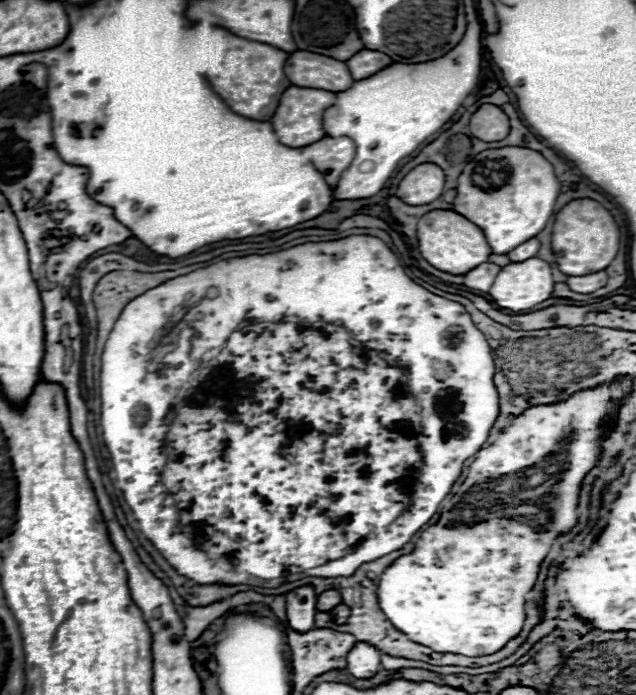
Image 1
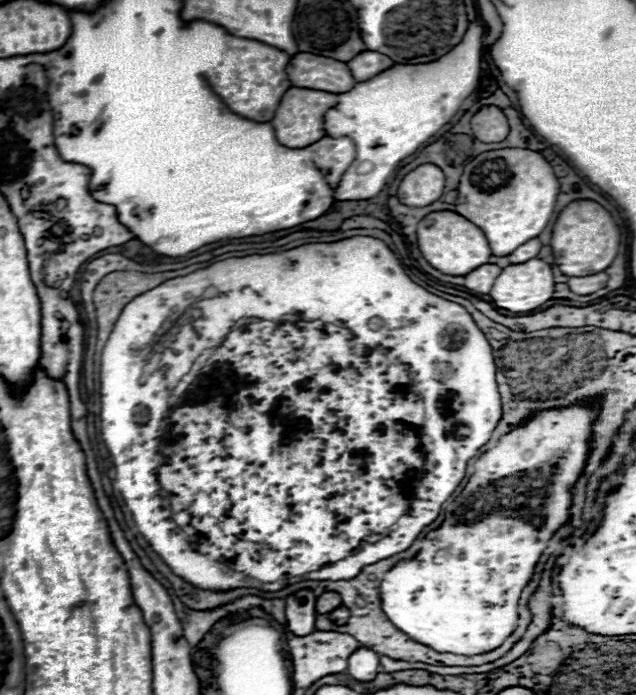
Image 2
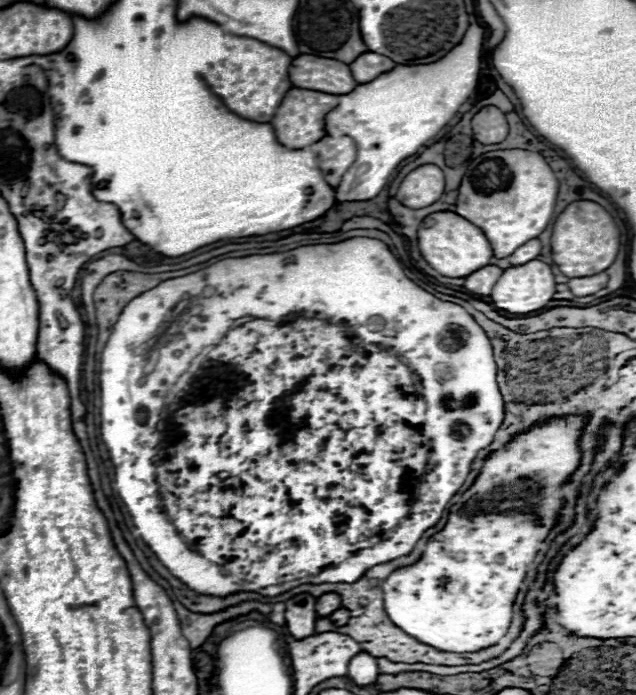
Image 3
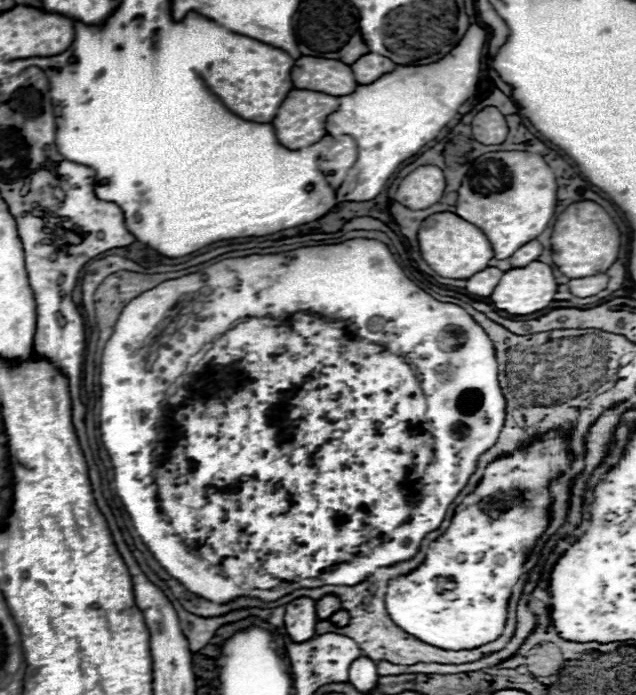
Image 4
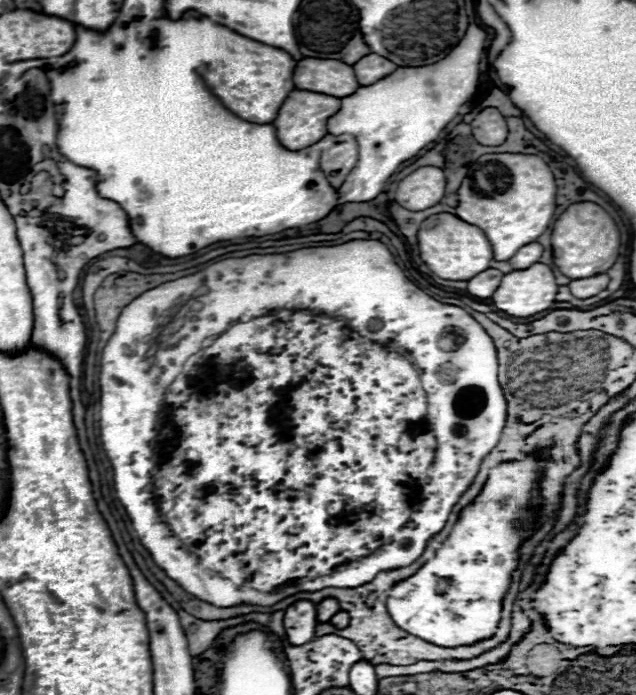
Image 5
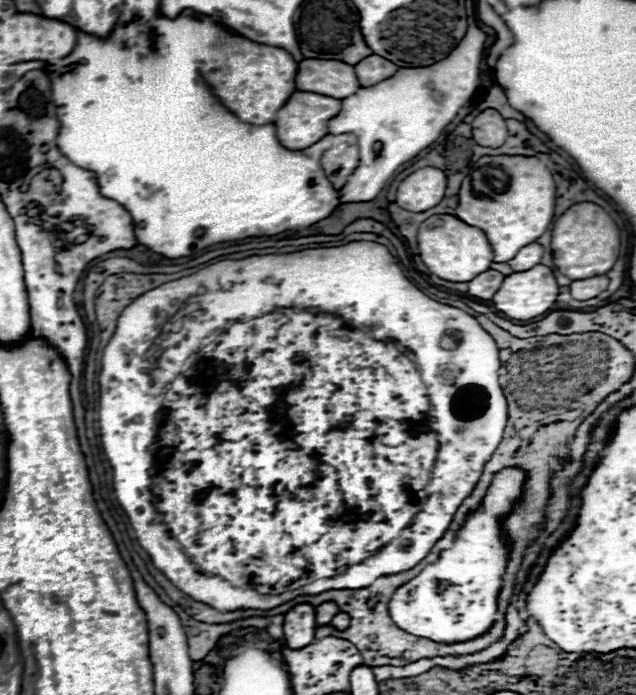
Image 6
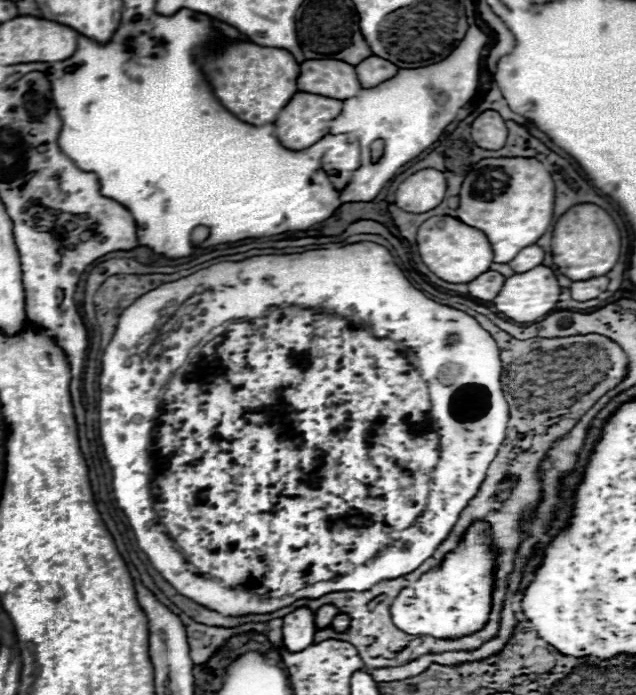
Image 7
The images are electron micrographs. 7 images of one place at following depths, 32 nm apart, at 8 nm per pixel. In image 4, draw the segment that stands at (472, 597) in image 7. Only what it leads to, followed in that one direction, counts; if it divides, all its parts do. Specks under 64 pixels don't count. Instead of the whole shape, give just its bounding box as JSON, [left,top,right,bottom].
[386,432,572,650]

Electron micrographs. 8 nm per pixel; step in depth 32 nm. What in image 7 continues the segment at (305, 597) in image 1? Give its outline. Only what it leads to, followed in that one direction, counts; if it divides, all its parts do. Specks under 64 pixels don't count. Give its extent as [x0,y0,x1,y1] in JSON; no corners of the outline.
[282,606,314,652]

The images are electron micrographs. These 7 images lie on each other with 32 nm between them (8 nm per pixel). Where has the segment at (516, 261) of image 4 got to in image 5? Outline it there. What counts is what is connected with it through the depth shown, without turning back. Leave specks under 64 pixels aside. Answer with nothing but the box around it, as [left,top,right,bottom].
[508,242,542,270]

